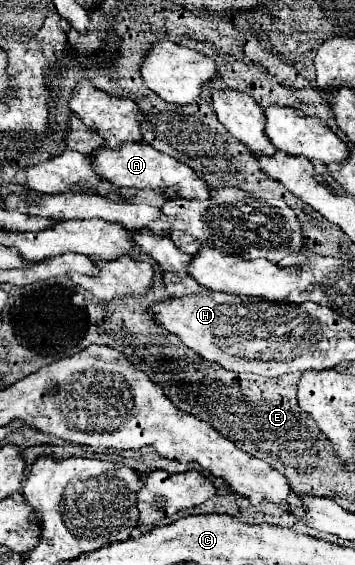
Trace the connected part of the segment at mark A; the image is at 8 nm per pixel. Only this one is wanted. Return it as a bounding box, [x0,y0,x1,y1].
[90,143,208,199]

